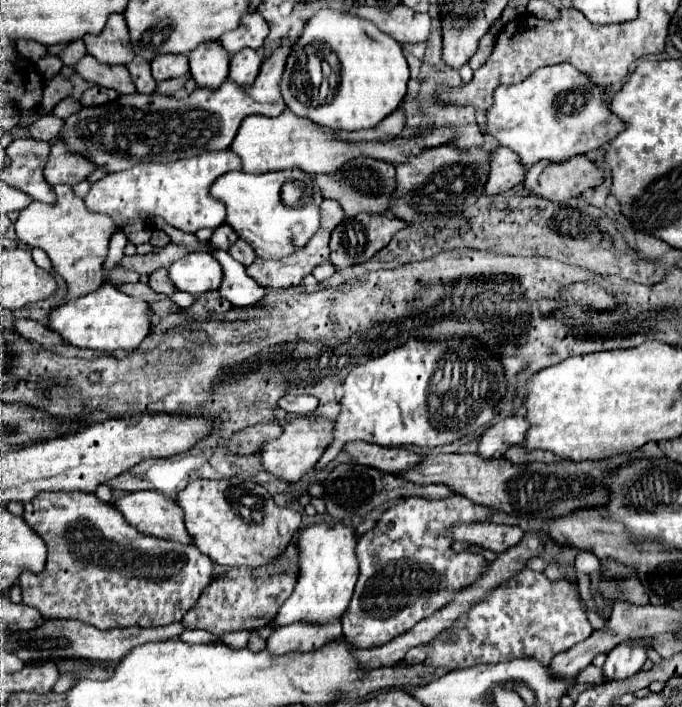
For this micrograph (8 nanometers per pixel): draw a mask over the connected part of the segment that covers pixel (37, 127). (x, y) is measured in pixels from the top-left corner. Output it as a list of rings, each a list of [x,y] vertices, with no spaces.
[[[42,115],[38,121],[30,125],[30,133],[34,139],[40,141],[56,141],[60,137],[60,129],[64,127],[64,121],[54,115]]]

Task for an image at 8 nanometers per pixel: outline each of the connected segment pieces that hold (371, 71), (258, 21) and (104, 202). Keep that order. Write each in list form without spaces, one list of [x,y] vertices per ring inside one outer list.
[[[322,9],[308,21],[308,27],[304,29],[302,37],[296,41],[294,51],[290,55],[290,61],[294,61],[294,65],[286,65],[282,87],[284,85],[296,87],[292,83],[292,71],[296,69],[296,65],[300,61],[300,57],[298,57],[300,47],[304,47],[308,43],[318,43],[318,41],[330,43],[330,49],[340,59],[341,80],[338,95],[334,97],[334,101],[320,105],[320,107],[302,105],[300,99],[298,101],[286,99],[292,111],[296,111],[302,117],[312,119],[314,123],[336,129],[336,131],[340,131],[340,129],[358,131],[358,129],[376,127],[384,117],[388,117],[392,111],[398,109],[400,101],[406,95],[406,83],[410,79],[410,71],[408,71],[406,57],[402,55],[402,47],[398,45],[398,41],[394,41],[390,35],[382,33],[370,21],[362,21],[356,15],[348,15],[348,13],[342,13],[342,11],[332,11],[332,9]]]
[[[254,11],[242,19],[238,29],[234,29],[232,33],[224,33],[224,37],[220,37],[220,43],[230,55],[234,55],[244,47],[252,47],[258,51],[262,49],[266,35],[268,35],[268,23],[260,17],[258,11]]]
[[[232,149],[208,151],[172,163],[136,165],[96,181],[84,201],[90,211],[110,215],[118,227],[126,225],[132,219],[140,219],[140,213],[150,213],[162,217],[168,225],[184,233],[196,233],[202,227],[216,229],[226,221],[226,207],[222,201],[216,201],[210,195],[210,187],[220,175],[240,169],[240,157],[236,157]]]

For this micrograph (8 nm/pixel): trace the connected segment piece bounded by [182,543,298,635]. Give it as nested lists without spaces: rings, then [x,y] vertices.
[[[294,543],[272,563],[248,569],[248,567],[230,567],[220,577],[212,579],[208,589],[200,595],[196,605],[182,617],[184,629],[204,629],[214,635],[230,631],[256,631],[270,625],[282,607],[282,603],[292,595],[298,579],[298,549]]]

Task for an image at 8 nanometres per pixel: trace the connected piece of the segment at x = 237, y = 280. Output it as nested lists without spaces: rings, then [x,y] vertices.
[[[214,251],[212,255],[220,261],[220,265],[224,269],[224,281],[218,291],[234,307],[250,307],[266,295],[264,287],[260,287],[256,281],[252,281],[252,277],[248,277],[246,267],[240,265],[238,261],[234,261],[232,257],[228,257],[226,251]]]

